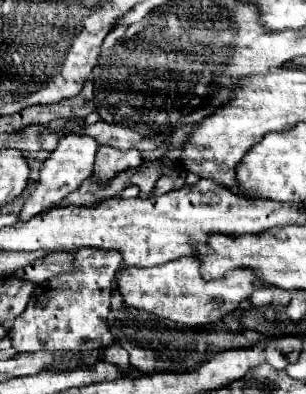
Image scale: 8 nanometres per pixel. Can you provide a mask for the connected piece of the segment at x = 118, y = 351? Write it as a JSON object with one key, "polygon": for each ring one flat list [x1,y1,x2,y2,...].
{"polygon":[[111,344,111,346,103,348,103,350,101,350,101,358,107,360,107,362,117,364,117,366,121,366,121,368,129,368,129,354,127,354,127,350,125,350,123,346,119,346,119,344]]}

